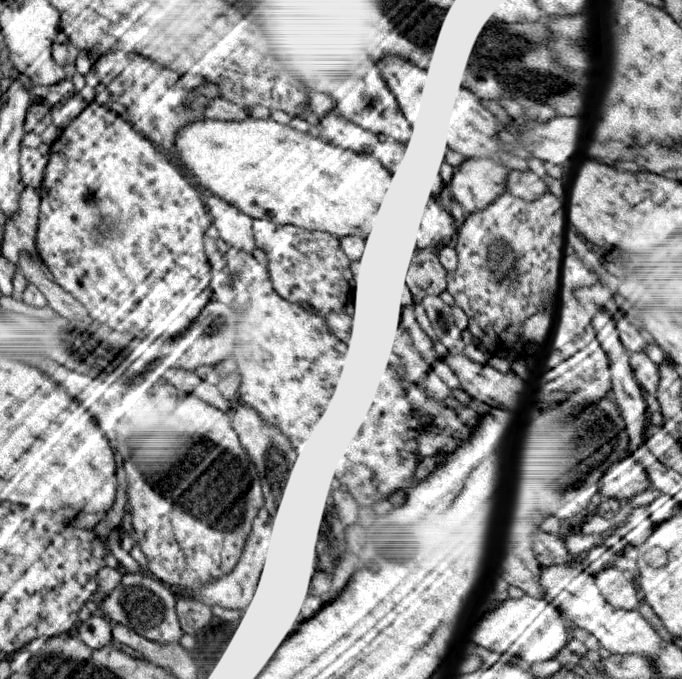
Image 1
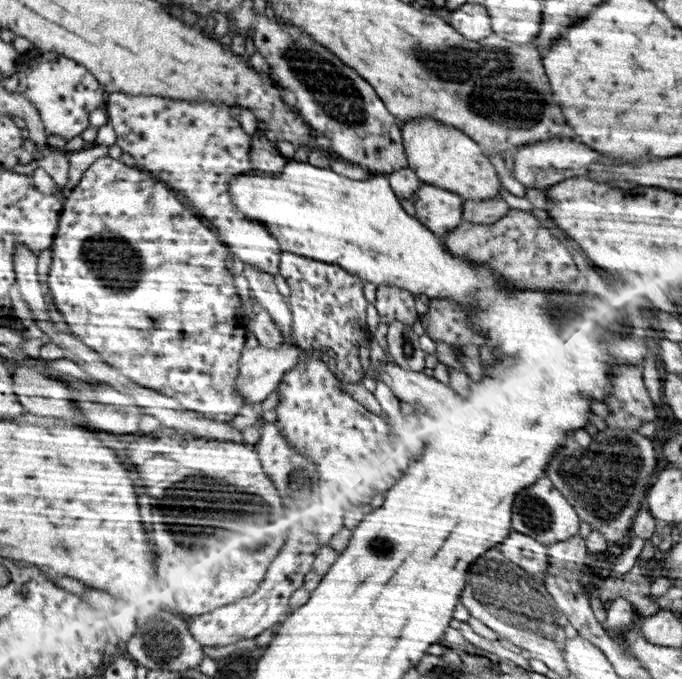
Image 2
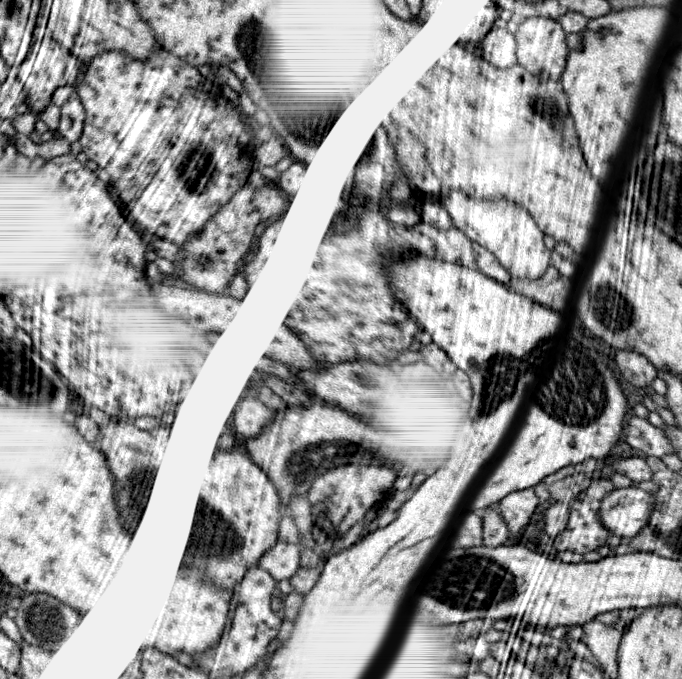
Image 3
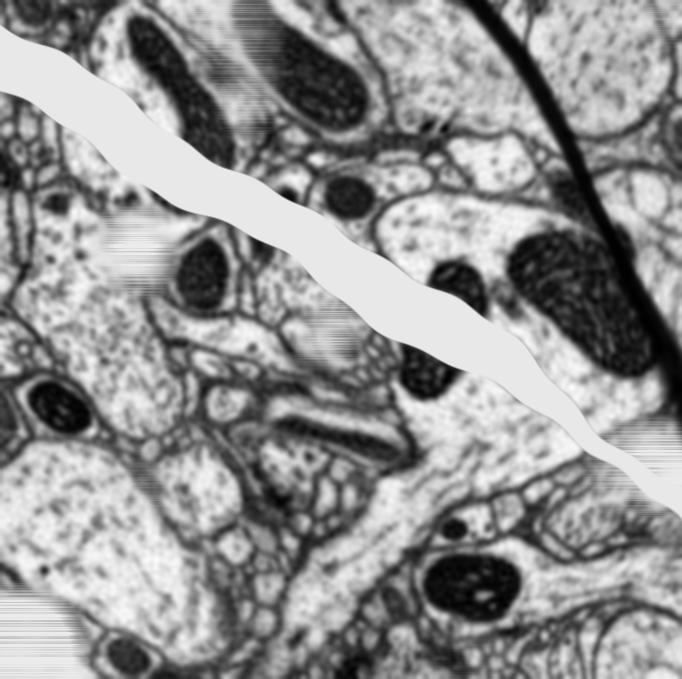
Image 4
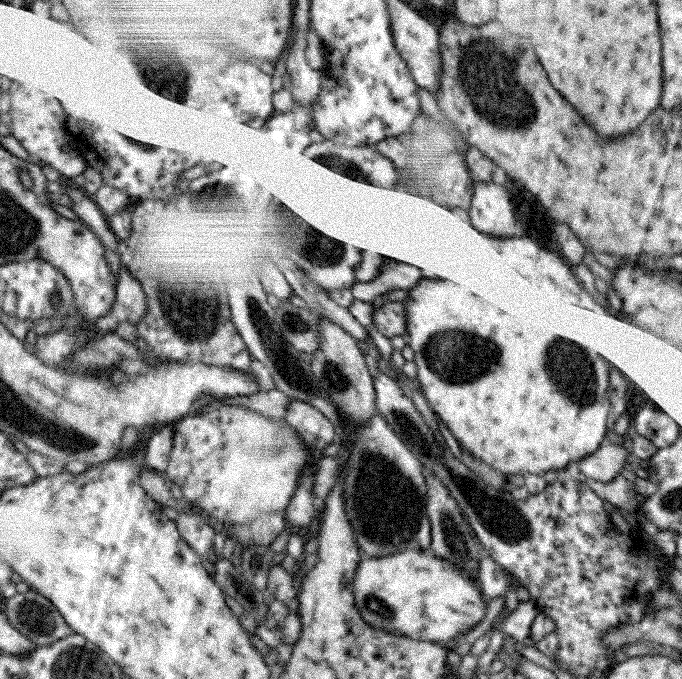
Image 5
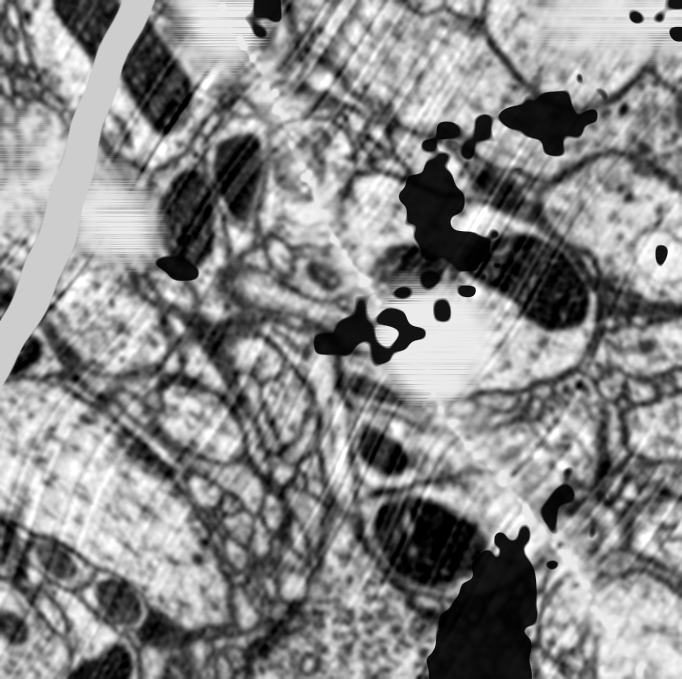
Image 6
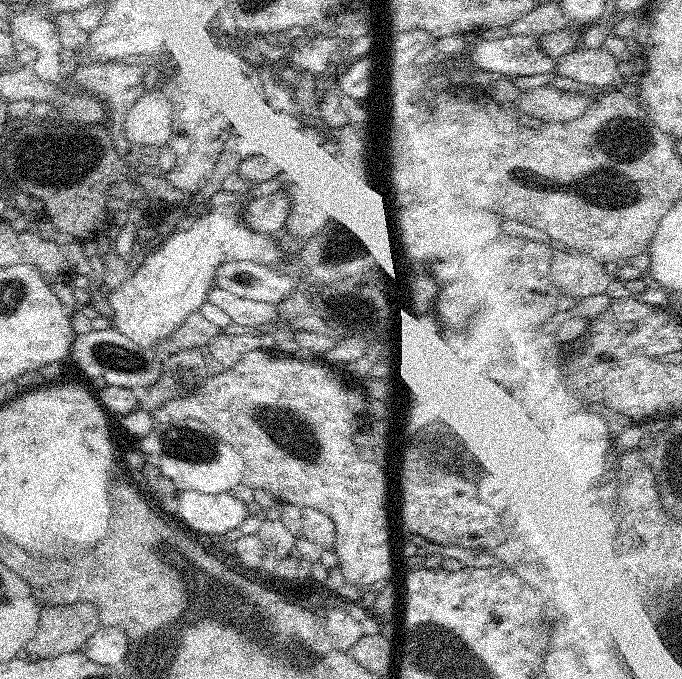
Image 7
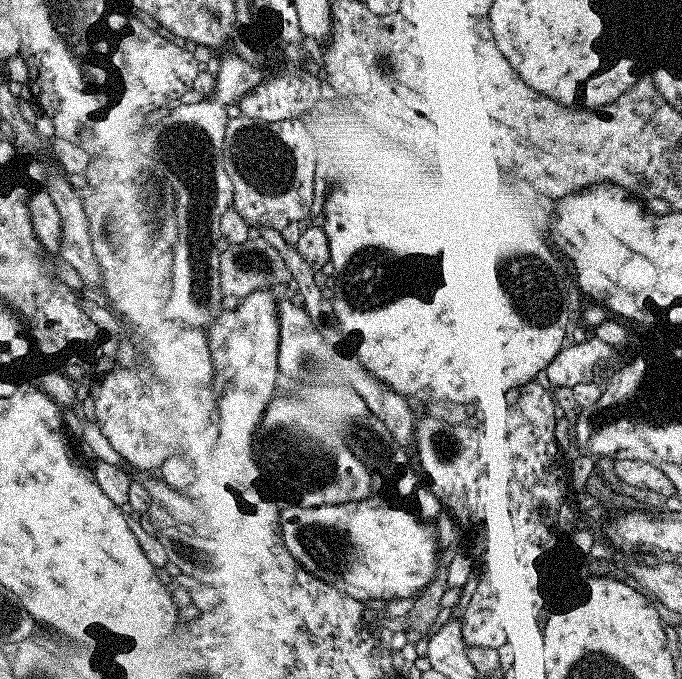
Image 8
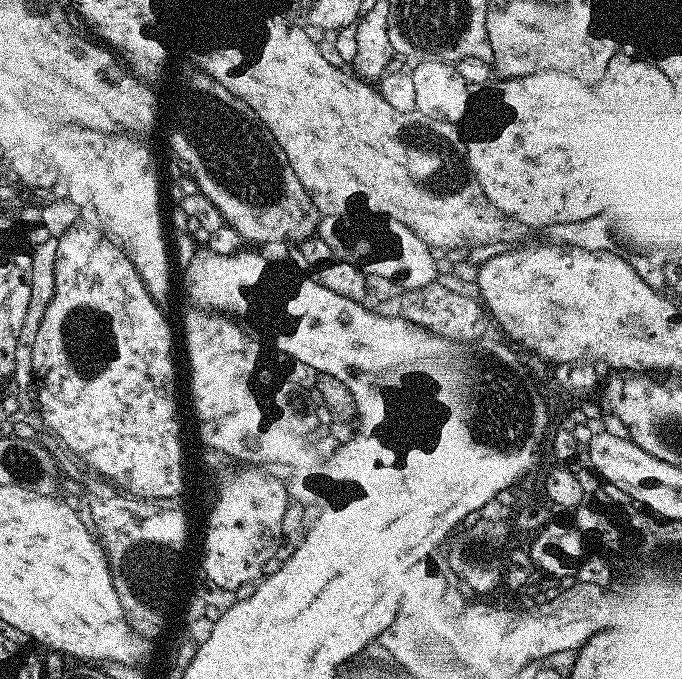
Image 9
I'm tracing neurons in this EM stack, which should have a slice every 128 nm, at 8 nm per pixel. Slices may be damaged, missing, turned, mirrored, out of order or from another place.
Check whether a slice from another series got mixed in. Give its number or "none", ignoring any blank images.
7

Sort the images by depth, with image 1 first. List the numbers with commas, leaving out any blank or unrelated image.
1, 2, 9, 3, 4, 6, 8, 5

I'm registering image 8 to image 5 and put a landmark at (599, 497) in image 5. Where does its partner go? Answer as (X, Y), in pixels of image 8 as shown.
(551, 409)

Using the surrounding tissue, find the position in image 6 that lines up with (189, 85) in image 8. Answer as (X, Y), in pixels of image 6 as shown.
(230, 93)

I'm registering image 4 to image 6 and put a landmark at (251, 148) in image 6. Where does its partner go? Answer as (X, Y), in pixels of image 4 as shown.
(295, 182)

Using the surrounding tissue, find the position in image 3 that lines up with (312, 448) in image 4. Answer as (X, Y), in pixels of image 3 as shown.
(375, 470)

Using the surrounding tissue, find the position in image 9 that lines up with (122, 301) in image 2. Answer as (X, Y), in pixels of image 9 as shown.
(97, 383)

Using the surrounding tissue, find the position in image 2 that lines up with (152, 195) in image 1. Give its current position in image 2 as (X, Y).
(180, 237)

